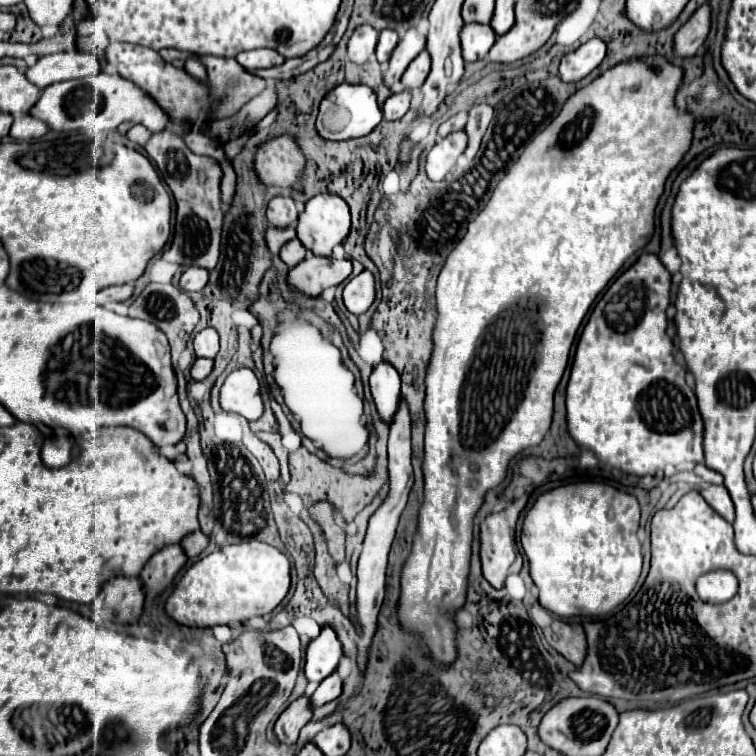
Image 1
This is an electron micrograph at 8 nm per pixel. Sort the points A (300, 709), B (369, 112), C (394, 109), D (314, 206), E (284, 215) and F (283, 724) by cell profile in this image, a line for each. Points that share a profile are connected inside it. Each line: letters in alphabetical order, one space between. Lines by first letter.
A F
B
C
D
E

